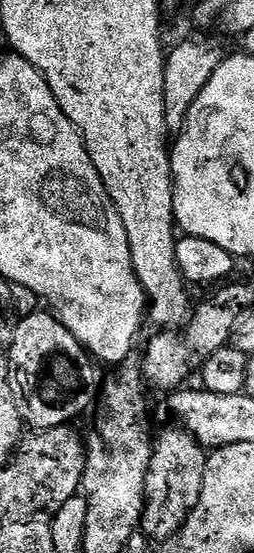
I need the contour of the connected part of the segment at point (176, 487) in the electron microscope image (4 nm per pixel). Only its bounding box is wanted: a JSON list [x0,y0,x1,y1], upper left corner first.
[141,424,208,536]

